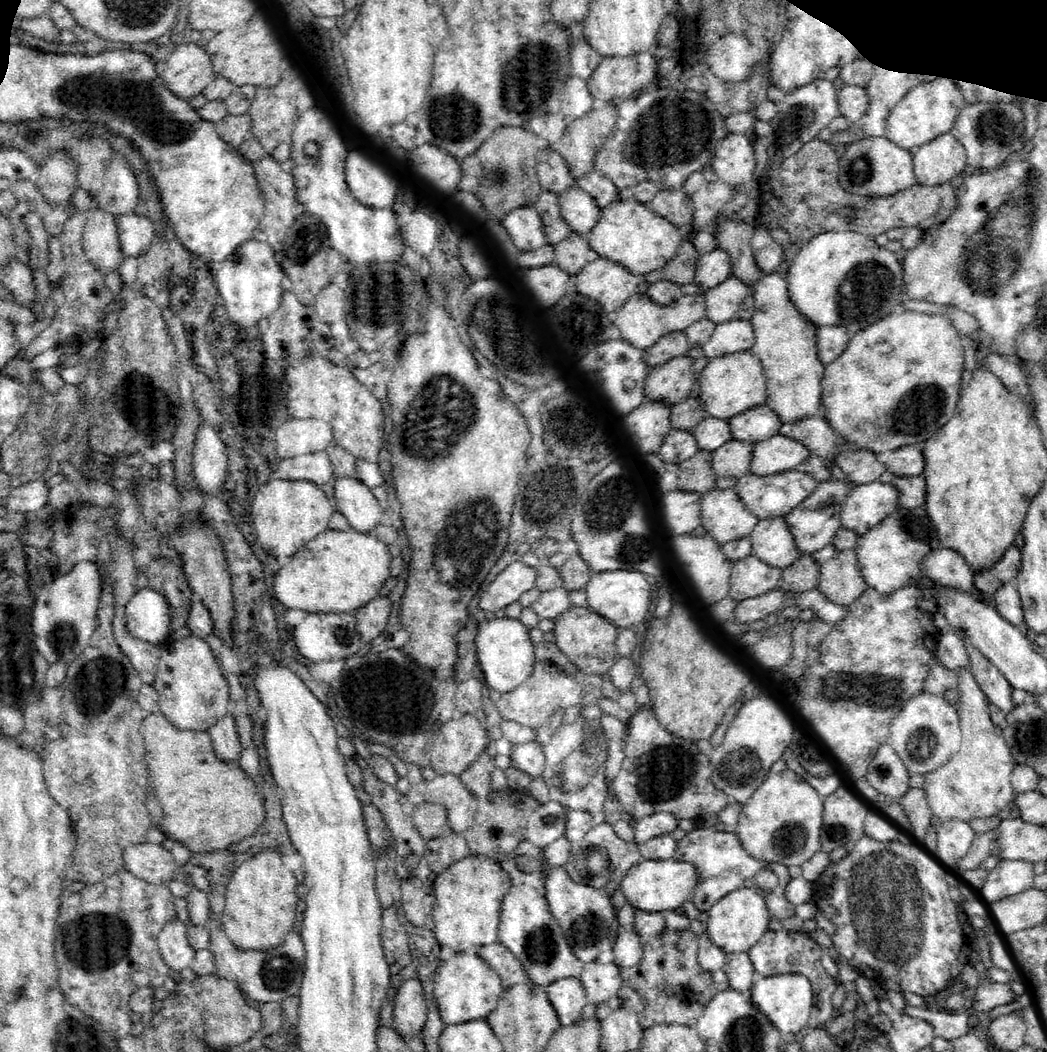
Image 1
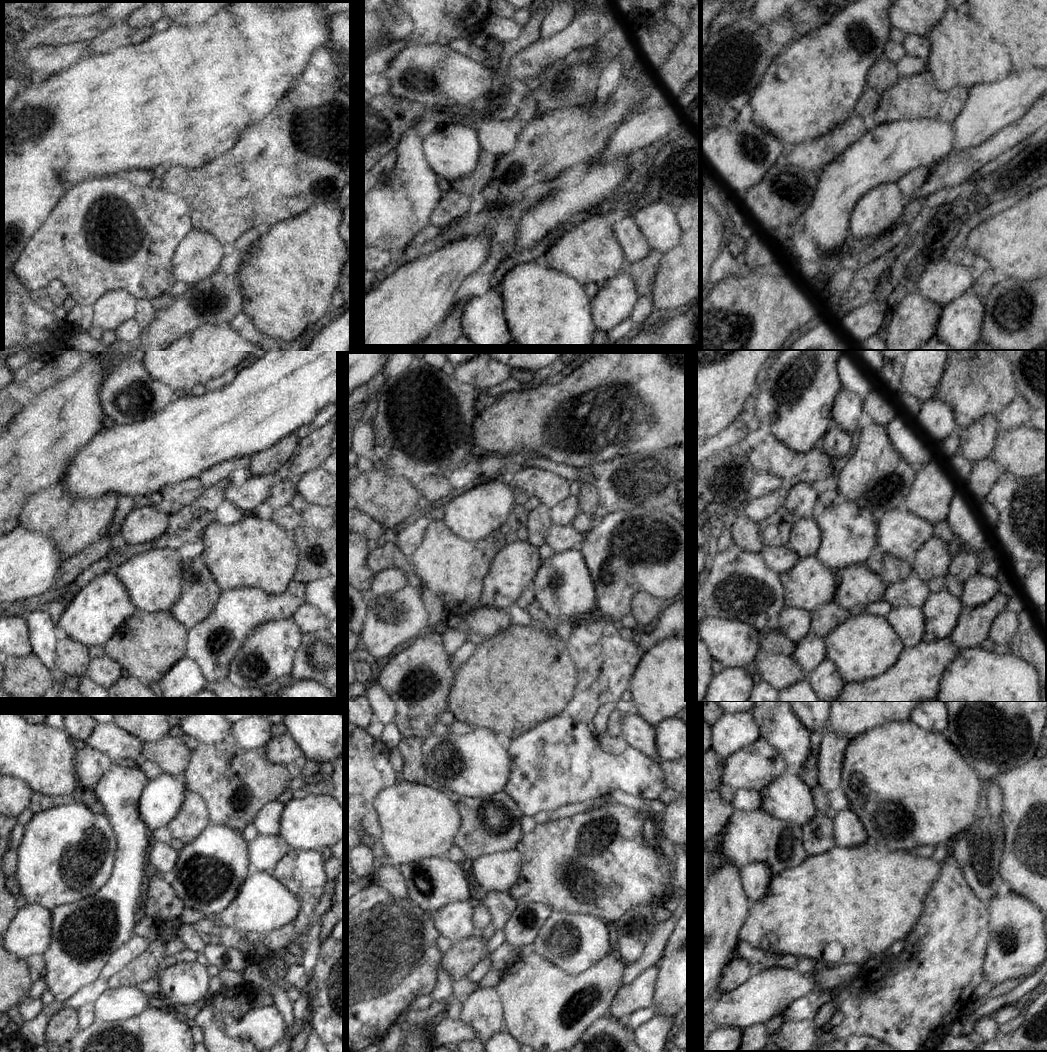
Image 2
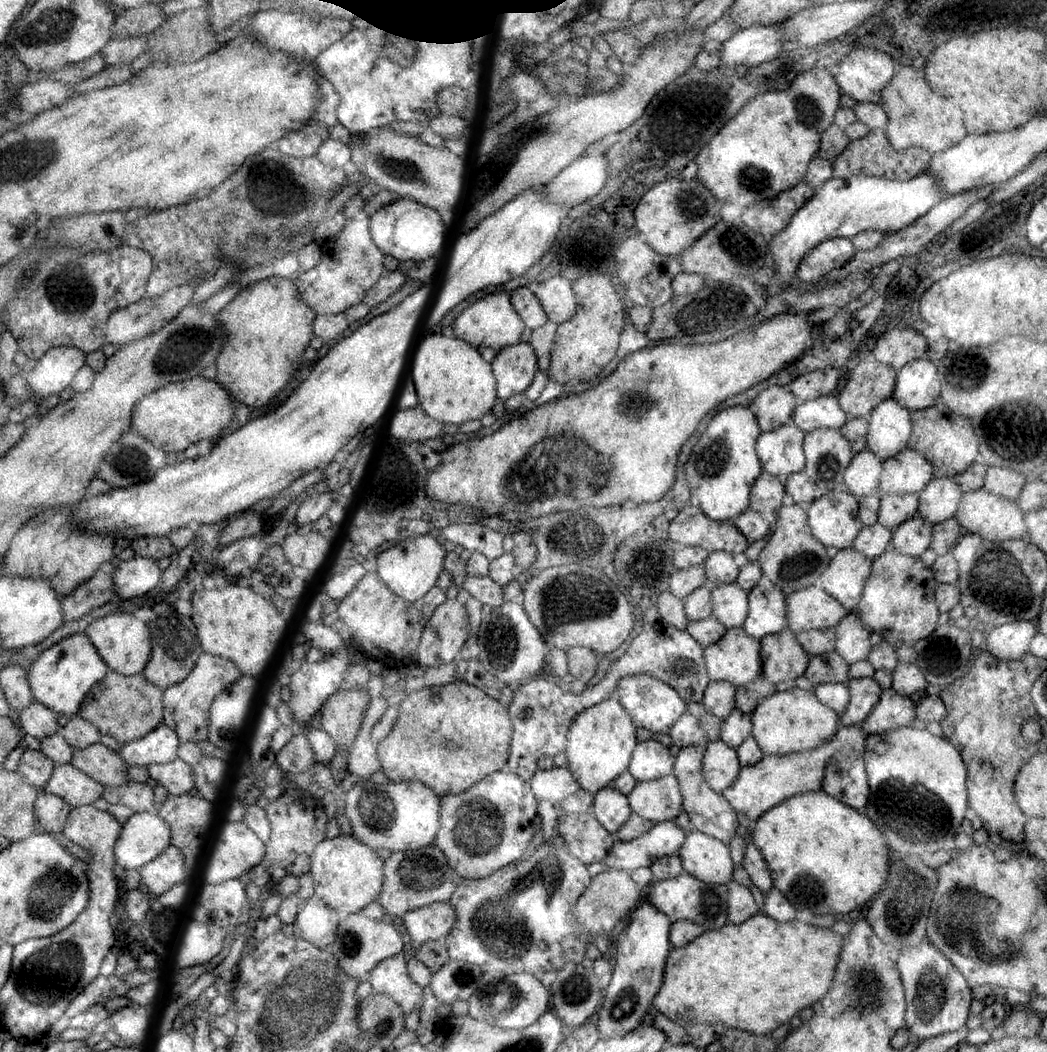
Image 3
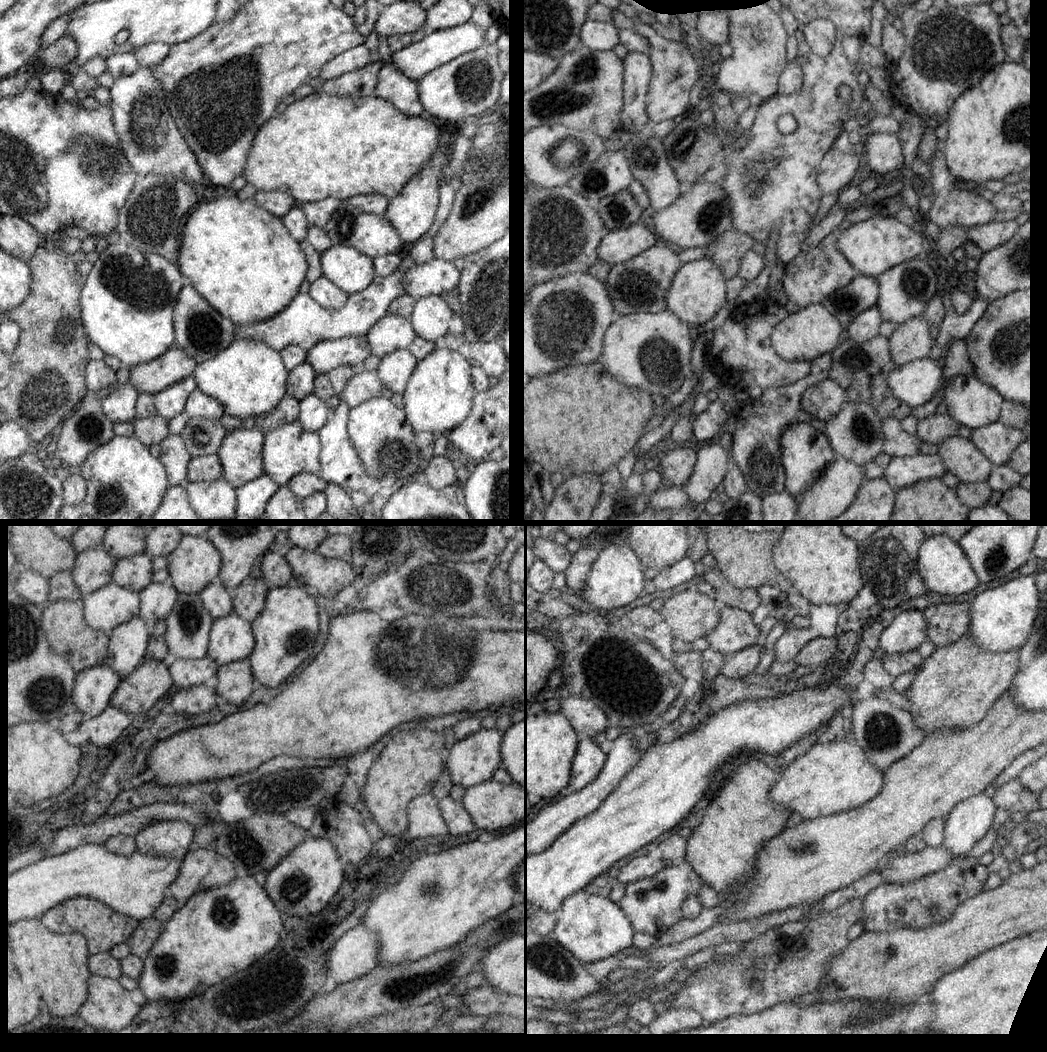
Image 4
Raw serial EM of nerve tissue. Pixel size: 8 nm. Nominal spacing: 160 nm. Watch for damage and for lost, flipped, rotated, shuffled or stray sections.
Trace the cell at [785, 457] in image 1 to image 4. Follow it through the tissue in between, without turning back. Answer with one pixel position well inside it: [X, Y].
[322, 357]

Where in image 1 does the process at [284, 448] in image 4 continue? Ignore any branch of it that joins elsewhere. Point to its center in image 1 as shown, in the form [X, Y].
[642, 430]

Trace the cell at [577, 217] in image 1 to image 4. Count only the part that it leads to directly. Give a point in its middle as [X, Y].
[125, 539]

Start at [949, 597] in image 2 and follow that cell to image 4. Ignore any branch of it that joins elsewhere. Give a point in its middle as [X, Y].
[168, 402]

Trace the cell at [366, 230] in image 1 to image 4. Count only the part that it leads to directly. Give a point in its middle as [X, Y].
[134, 885]

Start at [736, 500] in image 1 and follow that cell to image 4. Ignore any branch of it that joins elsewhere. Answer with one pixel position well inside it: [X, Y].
[394, 369]

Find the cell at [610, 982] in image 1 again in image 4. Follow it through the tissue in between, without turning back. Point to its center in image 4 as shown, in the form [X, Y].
[895, 441]

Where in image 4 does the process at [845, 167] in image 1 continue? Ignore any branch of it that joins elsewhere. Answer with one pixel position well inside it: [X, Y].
[3, 281]

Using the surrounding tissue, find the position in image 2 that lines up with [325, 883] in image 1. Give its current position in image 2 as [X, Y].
[217, 411]

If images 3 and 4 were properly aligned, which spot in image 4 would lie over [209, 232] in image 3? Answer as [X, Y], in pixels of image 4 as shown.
[788, 954]

